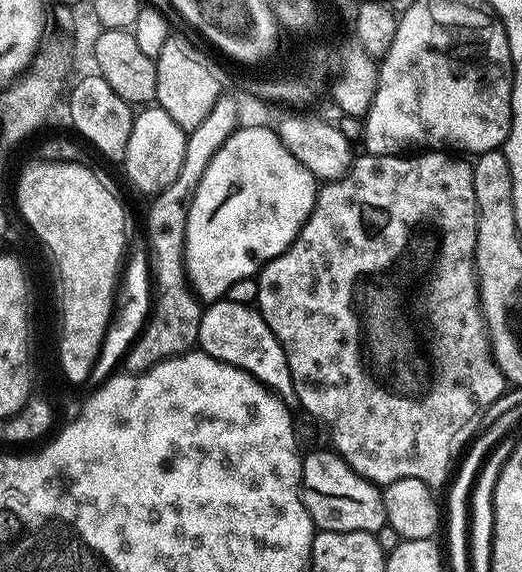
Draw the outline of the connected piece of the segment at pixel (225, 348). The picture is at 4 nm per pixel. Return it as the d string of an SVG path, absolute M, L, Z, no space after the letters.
M226 298L207 304L202 313L202 321L198 325L196 341L199 350L205 351L210 357L250 373L259 383L264 383L271 391L276 392L281 399L295 400L294 381L290 377L286 353L278 337L270 333L270 325L266 325L255 306L235 304Z

